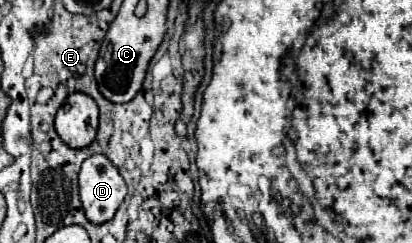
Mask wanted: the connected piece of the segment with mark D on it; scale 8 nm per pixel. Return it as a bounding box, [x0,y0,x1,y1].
[79,155,127,225]

